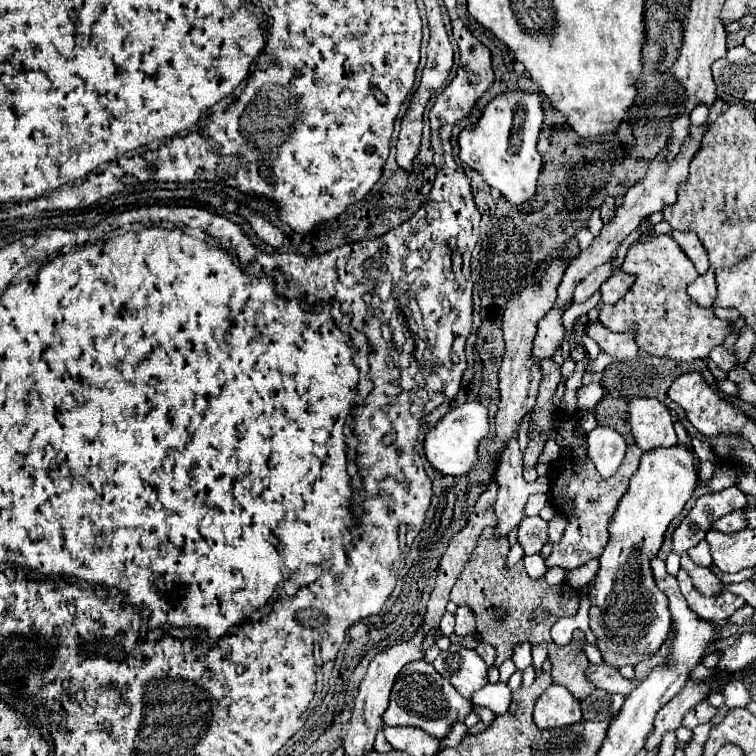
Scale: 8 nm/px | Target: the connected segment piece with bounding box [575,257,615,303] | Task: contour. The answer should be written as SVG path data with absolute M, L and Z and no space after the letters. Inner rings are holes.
M611 257L611 261L605 261L603 265L599 265L599 269L593 269L591 275L587 275L577 287L575 287L575 303L585 301L589 295L593 295L603 281L607 281L613 275L613 261L615 257Z

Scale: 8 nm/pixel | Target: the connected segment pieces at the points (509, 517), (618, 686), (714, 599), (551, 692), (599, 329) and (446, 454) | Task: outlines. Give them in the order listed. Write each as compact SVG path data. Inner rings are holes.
M517 437L509 443L507 451L503 453L495 481L499 485L497 501L495 501L495 537L507 537L525 517L523 507L527 503L527 497L533 493L547 493L550 481L547 477L538 477L535 483L527 483L521 475L523 467L523 455L519 451Z
M589 665L589 675L587 675L589 681L593 681L593 685L605 689L605 691L611 691L611 693L621 693L623 697L627 697L637 685L639 681L633 679L625 679L621 677L621 673L613 667L607 667L607 665Z
M677 575L677 581L679 581L679 587L681 587L681 593L685 595L689 607L705 621L713 621L713 623L719 623L719 621L725 621L729 619L739 607L745 605L743 597L735 595L733 593L719 593L719 595L711 595L711 597L705 597L701 595L689 577L679 577Z
M551 685L535 701L533 721L539 729L557 729L581 721L579 701L561 685Z
M589 321L585 329L587 335L601 347L601 351L613 355L615 359L633 359L639 353L639 347L635 345L635 335L631 331L613 333L603 327L601 321Z
M479 401L457 405L449 413L445 413L437 421L437 425L427 431L425 441L423 441L425 457L433 465L433 469L439 471L441 475L451 475L451 477L467 475L471 471L473 463L477 461L479 441L489 433L489 419L487 417L489 417L487 409Z

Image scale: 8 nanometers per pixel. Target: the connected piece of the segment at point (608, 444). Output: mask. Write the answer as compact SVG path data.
M595 427L587 435L589 457L603 477L611 477L625 457L625 439L611 427Z

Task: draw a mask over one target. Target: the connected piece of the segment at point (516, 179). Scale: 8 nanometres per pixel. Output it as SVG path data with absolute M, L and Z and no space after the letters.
M509 91L491 99L475 125L459 133L459 159L483 175L485 183L501 191L511 205L523 205L535 195L537 177L541 173L541 155L537 151L537 135L543 123L539 93Z

